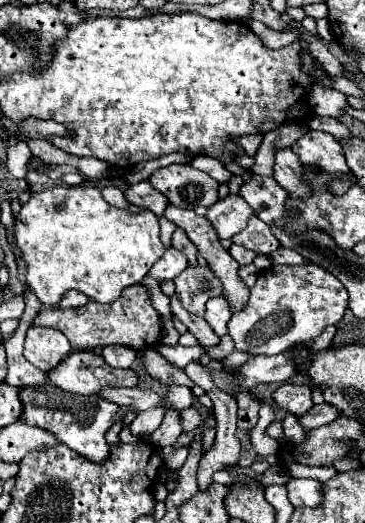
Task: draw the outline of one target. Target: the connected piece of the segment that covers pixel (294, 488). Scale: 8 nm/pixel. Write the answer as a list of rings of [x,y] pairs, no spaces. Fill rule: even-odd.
[[[291,478],[287,482],[289,502],[293,506],[319,506],[321,504],[321,482],[319,480],[299,480]]]

